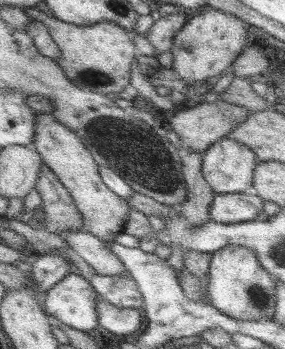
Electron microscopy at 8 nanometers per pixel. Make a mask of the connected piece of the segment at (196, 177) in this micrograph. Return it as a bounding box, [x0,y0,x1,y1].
[178,153,215,226]

